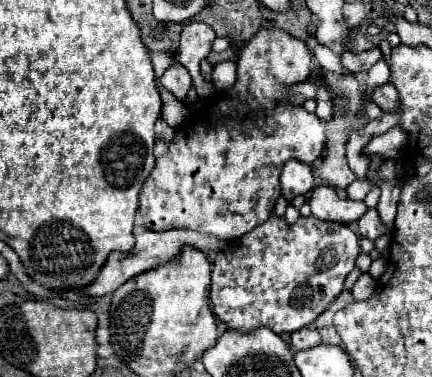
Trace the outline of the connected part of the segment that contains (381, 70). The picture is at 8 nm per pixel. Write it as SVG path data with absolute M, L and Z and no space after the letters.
M381 59L379 63L375 63L369 73L367 73L367 83L365 83L365 99L371 101L371 89L375 89L375 85L385 85L389 81L389 77L385 77L385 59Z

